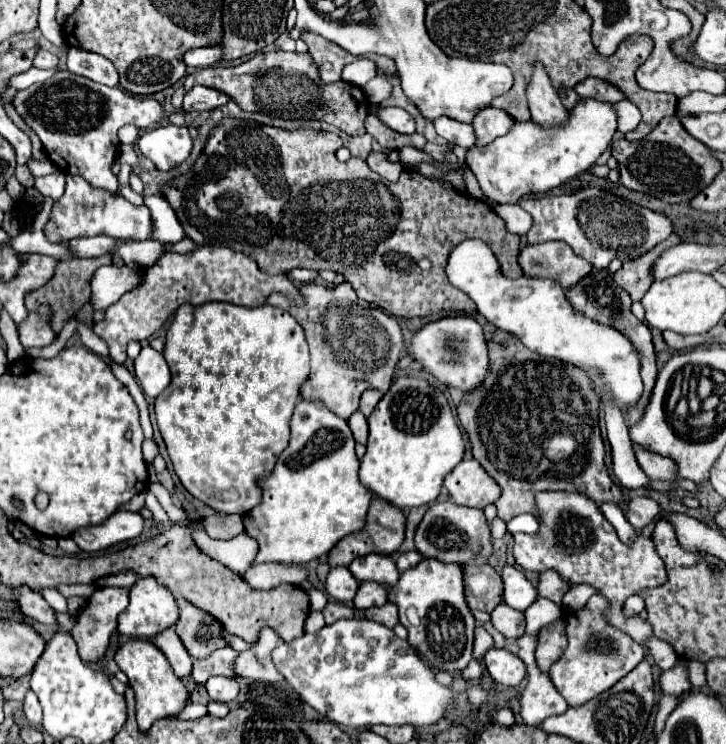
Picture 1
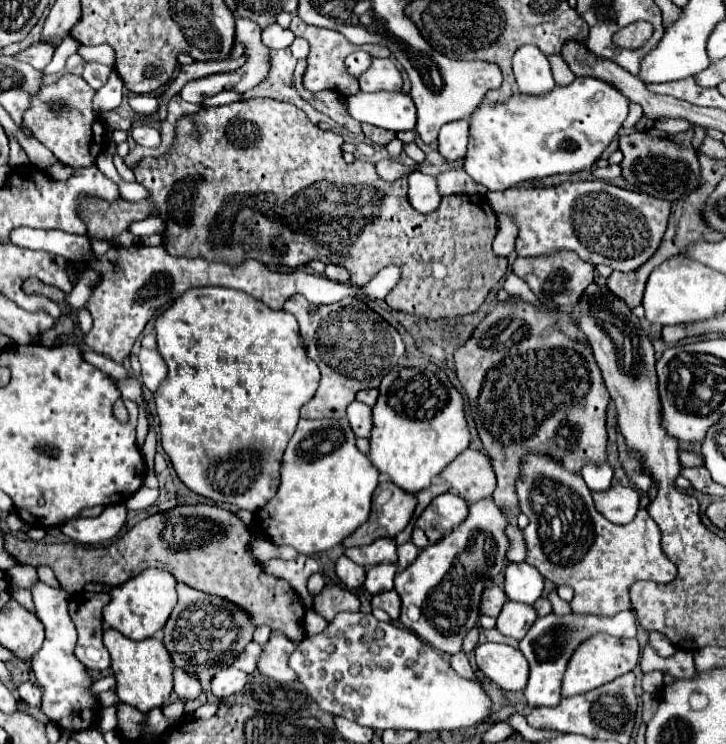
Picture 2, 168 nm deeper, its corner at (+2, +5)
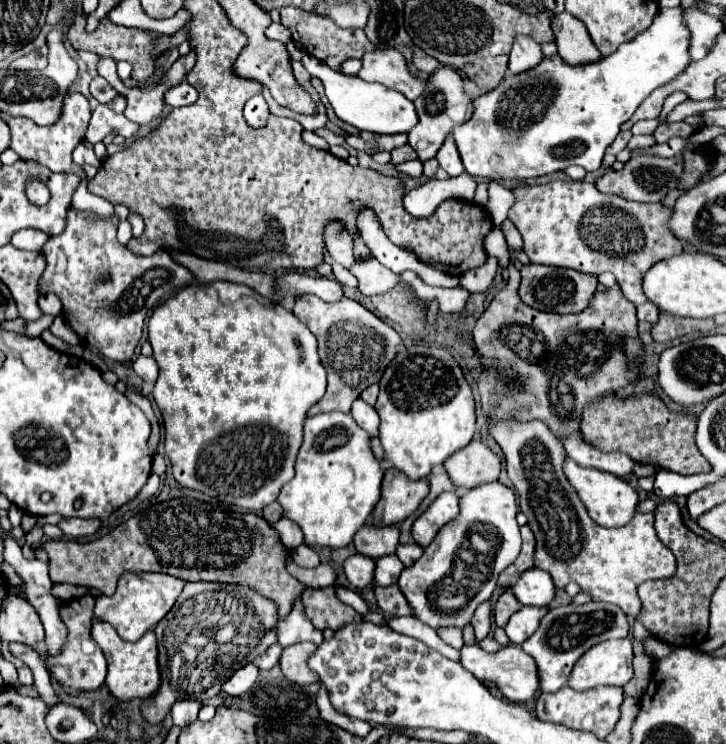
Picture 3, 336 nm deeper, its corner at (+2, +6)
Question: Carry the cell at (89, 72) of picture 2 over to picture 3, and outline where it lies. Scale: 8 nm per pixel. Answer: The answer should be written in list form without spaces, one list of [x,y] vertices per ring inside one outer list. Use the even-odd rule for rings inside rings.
[[[95,76],[93,82],[91,82],[91,96],[99,104],[109,104],[117,96],[117,92],[115,92],[115,88],[103,76]]]

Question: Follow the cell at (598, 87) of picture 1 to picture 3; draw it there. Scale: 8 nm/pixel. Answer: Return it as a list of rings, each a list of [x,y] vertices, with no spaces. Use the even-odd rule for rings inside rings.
[[[561,12],[551,20],[551,24],[553,24],[559,56],[565,62],[577,66],[601,58],[601,52],[595,48],[587,28],[579,18],[575,18],[569,12]]]

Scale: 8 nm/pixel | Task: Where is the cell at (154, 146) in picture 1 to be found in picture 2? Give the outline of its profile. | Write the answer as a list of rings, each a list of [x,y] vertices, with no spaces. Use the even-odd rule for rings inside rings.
[[[139,125],[131,131],[131,137],[135,139],[135,143],[143,145],[143,147],[159,147],[161,145],[161,133],[159,129],[151,127],[151,125]]]

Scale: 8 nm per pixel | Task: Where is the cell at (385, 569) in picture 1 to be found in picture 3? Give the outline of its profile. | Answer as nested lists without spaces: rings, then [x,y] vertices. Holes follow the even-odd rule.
[[[367,522],[357,530],[353,544],[359,554],[365,554],[365,556],[377,560],[385,554],[395,552],[395,548],[399,544],[399,528],[397,526],[375,526],[375,524]]]

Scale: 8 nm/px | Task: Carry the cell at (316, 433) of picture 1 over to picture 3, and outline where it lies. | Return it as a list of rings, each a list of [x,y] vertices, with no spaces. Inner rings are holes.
[[[329,412],[305,420],[305,438],[295,464],[295,478],[281,488],[279,502],[285,510],[285,518],[297,522],[305,534],[305,544],[345,548],[355,532],[367,522],[375,504],[381,498],[383,470],[379,460],[371,452],[371,436],[359,428],[351,414]]]

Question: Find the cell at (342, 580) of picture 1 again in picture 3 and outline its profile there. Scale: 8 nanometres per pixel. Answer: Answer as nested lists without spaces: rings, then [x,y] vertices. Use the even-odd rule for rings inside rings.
[[[355,554],[345,560],[343,570],[347,574],[347,580],[355,588],[365,588],[373,582],[373,572],[375,572],[375,560],[363,554]]]

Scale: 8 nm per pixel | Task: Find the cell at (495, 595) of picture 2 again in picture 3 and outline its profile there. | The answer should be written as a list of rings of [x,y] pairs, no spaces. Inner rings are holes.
[[[503,592],[503,594],[499,596],[499,600],[497,600],[497,604],[495,604],[495,610],[493,610],[493,614],[495,614],[495,624],[501,626],[501,628],[505,628],[507,620],[509,620],[519,608],[521,608],[521,604],[517,602],[517,598],[515,598],[511,592]]]

